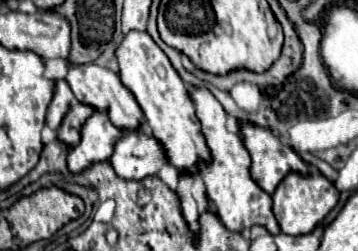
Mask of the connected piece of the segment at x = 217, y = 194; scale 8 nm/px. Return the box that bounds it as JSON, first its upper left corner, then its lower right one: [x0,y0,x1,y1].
[186,85,280,235]

